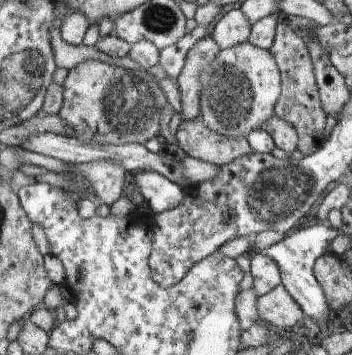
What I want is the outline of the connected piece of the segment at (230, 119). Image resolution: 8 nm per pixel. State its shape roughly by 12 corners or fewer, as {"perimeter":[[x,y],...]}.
{"perimeter":[[248,42],[201,71],[199,119],[246,139],[275,115],[281,75]]}

